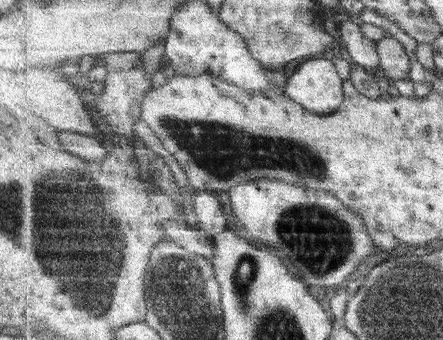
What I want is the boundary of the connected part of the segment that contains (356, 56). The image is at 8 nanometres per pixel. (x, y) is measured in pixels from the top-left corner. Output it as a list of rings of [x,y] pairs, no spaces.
[[[346,19],[343,22],[342,34],[343,44],[350,58],[370,73],[375,73],[380,66],[377,42],[365,37],[360,25]]]

